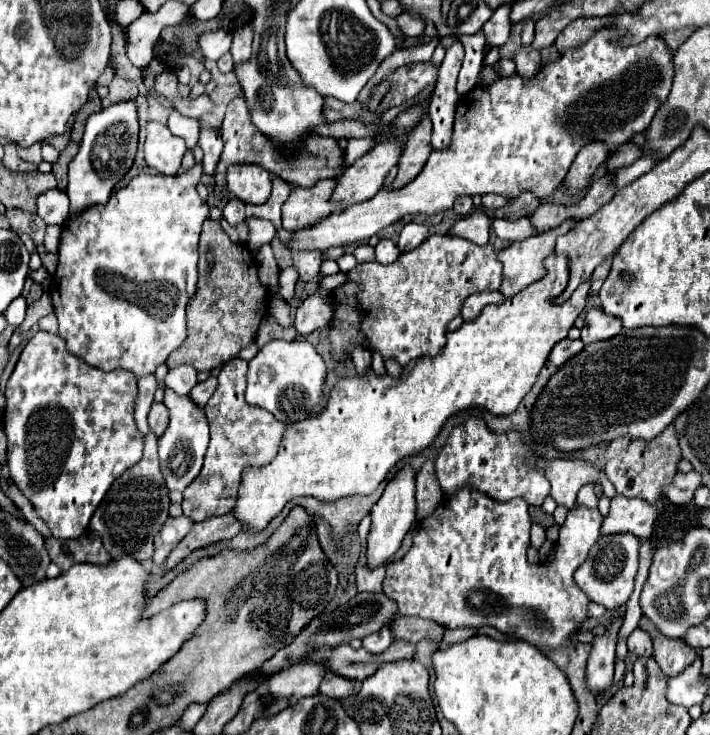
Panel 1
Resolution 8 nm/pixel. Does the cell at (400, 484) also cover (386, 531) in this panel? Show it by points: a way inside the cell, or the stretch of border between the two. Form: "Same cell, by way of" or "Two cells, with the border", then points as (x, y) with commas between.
Same cell, by way of (387, 506)

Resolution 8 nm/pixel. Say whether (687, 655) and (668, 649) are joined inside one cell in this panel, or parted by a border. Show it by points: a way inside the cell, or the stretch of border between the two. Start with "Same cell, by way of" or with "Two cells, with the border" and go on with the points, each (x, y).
Same cell, by way of (678, 655)

